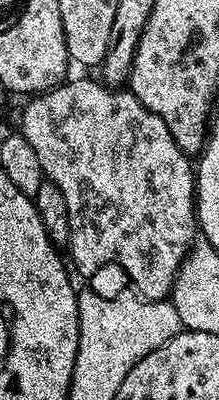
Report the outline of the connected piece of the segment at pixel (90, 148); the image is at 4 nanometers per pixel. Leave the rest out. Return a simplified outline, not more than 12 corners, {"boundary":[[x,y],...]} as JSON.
{"boundary":[[65,80],[18,132],[74,269],[171,294],[193,162],[127,88]]}

